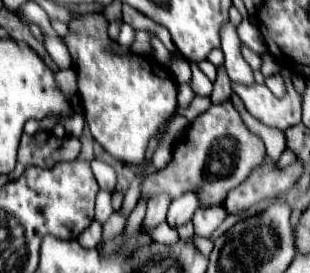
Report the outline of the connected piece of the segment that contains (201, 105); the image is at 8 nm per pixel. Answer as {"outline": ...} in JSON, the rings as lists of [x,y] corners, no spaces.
{"outline":[[[196,96],[194,98],[194,102],[186,108],[186,110],[176,110],[176,114],[182,114],[182,116],[186,116],[188,120],[194,120],[198,114],[202,114],[204,110],[208,110],[210,108],[210,98],[204,98],[204,96]]]}

